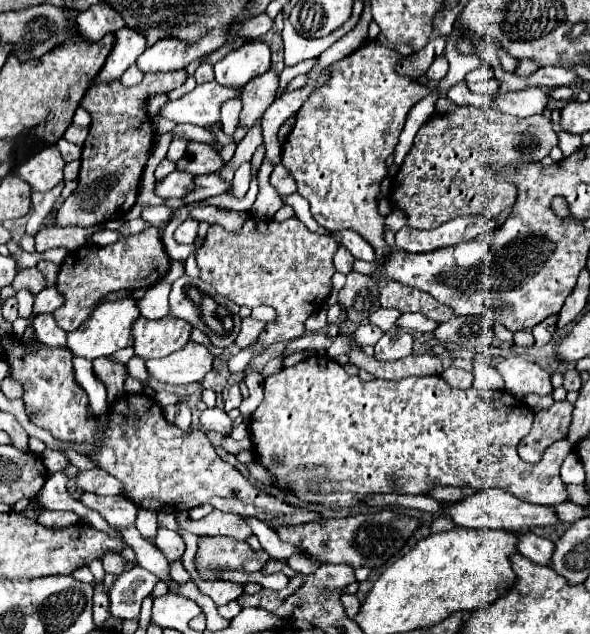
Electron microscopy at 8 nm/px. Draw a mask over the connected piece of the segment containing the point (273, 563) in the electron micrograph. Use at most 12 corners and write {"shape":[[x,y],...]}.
{"shape":[[270,558],[261,570],[264,574],[282,572],[288,577],[298,574],[282,561]]}

